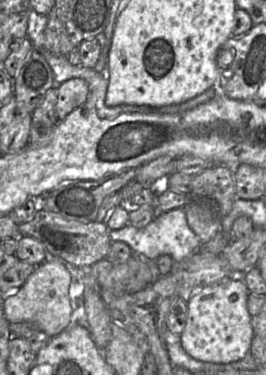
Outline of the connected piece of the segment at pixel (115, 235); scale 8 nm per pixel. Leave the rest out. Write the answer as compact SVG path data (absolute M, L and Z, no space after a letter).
M184 207L161 212L144 228L136 228L127 224L120 229L110 230L109 235L112 242L125 242L130 246L133 253L143 255L154 261L160 255L167 254L173 258L174 262L179 262L194 253L202 243L188 225Z

